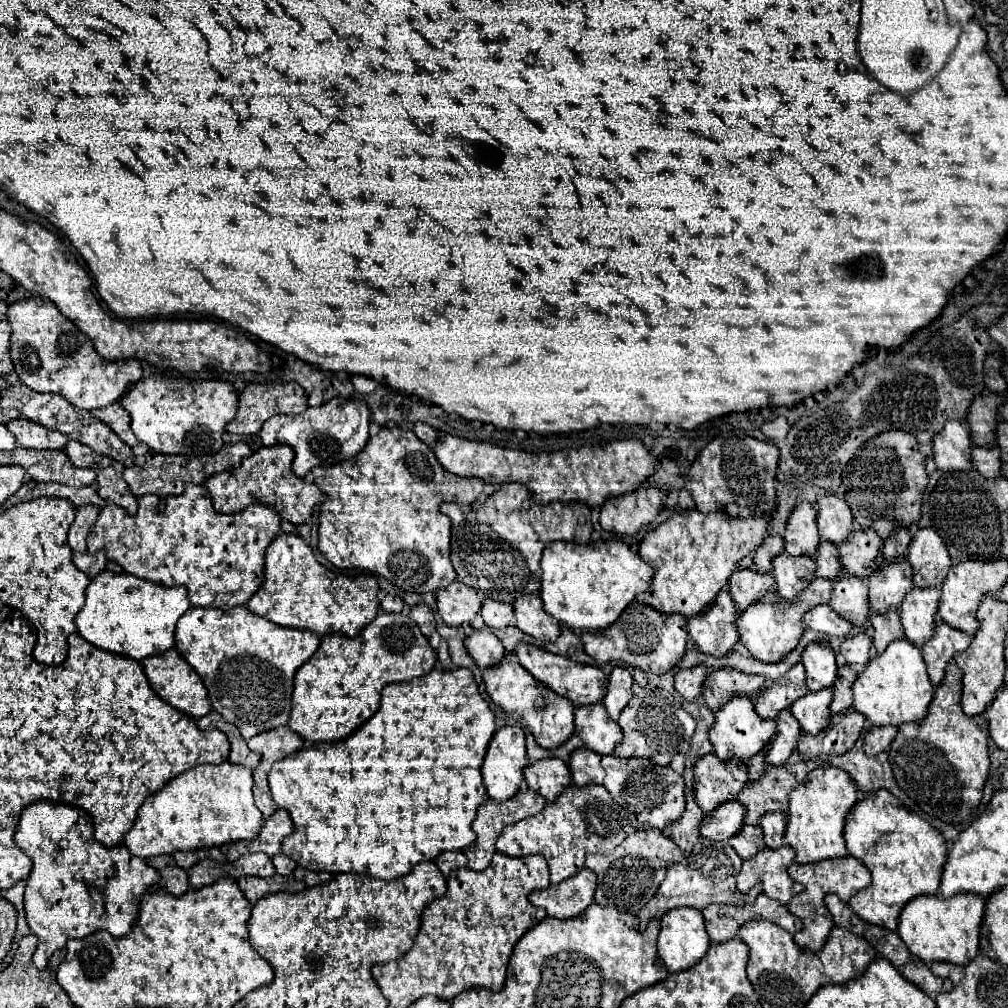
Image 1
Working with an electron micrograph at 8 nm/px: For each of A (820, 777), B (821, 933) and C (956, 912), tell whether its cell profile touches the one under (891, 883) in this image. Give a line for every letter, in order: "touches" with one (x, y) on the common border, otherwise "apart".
A: touches (844, 824)
B: touches (867, 870)
C: touches (907, 902)

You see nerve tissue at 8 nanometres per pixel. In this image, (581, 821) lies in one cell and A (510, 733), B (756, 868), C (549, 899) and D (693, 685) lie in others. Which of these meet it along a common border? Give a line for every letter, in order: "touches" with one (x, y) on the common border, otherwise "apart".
A: apart
B: apart
C: touches (569, 877)
D: apart

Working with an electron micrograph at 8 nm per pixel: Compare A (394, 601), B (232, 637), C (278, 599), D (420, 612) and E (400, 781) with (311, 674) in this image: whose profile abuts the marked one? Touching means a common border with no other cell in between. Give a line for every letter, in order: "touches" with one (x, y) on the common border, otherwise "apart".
A: touches (390, 611)
B: touches (294, 678)
C: touches (356, 634)
D: touches (419, 628)
E: touches (375, 711)

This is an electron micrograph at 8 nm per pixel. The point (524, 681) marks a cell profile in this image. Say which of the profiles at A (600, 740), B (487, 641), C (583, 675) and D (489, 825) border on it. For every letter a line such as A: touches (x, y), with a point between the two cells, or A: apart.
A: touches (573, 720)
B: touches (495, 664)
C: touches (541, 681)
D: apart

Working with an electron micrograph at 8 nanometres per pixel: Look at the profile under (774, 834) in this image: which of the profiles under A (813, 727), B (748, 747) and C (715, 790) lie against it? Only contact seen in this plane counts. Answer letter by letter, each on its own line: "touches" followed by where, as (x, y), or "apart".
A: apart
B: apart
C: apart

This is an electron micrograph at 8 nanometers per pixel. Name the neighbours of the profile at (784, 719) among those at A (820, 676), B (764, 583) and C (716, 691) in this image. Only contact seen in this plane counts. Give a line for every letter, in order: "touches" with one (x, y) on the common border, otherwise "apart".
A: apart
B: apart
C: apart

